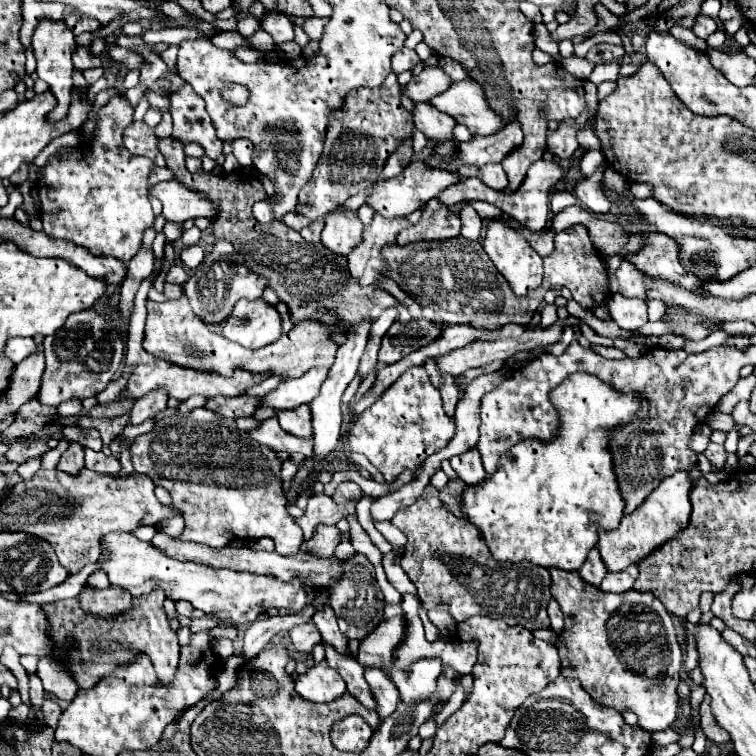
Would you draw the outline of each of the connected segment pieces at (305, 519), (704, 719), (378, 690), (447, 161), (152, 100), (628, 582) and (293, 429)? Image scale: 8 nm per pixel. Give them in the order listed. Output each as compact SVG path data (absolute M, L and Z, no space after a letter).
M314 493L308 501L308 507L306 507L304 515L300 519L296 519L296 523L302 527L304 537L310 539L318 525L336 525L342 517L354 515L354 513L356 513L354 503L336 505L328 495Z
M708 695L704 697L704 701L702 701L702 705L700 705L700 727L702 727L704 735L706 735L710 741L716 741L718 745L730 741L730 735L728 735L724 729L718 727L716 719L714 719L714 715L712 715L712 711L710 711L710 699L708 699Z
M366 669L364 677L370 683L370 689L372 689L372 695L376 701L376 713L378 713L380 721L384 721L386 717L390 717L394 713L394 709L400 701L398 689L380 669Z
M518 123L506 125L494 135L486 137L474 137L468 143L458 143L452 157L432 155L426 159L426 165L430 169L442 169L450 173L458 173L458 167L462 165L476 165L484 167L488 163L500 163L512 149L520 147L522 143L522 129Z
M148 90L144 96L149 101L150 105L157 106L162 112L167 111L170 106L168 96L157 95L157 93Z
M628 567L620 571L620 575L606 575L604 581L600 583L600 591L604 593L624 593L632 589L634 581L638 577L638 567Z
M300 405L290 411L280 411L278 413L280 427L288 431L290 435L310 439L312 437L312 425L310 425L310 415L308 415L308 405Z

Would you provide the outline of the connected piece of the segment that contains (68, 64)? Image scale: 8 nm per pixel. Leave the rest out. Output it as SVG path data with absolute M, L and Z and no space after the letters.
M42 19L40 25L36 27L34 31L34 37L32 37L32 47L34 47L34 55L36 55L36 61L38 61L38 67L36 67L36 73L42 81L46 81L50 85L50 91L52 95L56 97L56 107L46 115L46 123L54 125L58 123L60 119L64 119L68 115L68 109L70 109L70 101L72 101L72 53L76 51L76 39L74 39L74 33L64 25L64 21L48 21L48 19Z

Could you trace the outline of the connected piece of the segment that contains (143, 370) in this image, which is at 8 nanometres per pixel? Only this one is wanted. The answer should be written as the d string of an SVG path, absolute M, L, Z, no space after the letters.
M150 275L148 279L142 281L138 293L136 293L136 299L134 299L134 309L132 309L132 323L130 323L130 331L128 331L128 341L126 341L126 359L134 359L134 373L130 375L128 383L126 383L126 389L124 389L124 397L130 397L130 399L140 399L144 397L146 393L150 391L156 391L156 389L166 389L166 393L170 397L176 397L178 401L184 401L192 395L202 395L202 397L218 397L218 395L224 395L224 397L236 397L236 395L242 395L244 389L252 387L252 385L258 385L260 379L256 379L256 375L248 373L248 371L236 371L236 375L224 379L220 375L212 375L212 373L196 373L196 371L188 371L184 367L172 367L170 363L164 363L160 359L154 359L152 355L148 355L144 349L142 349L142 337L144 337L144 323L146 323L146 301L148 301L148 289L150 289L150 281L154 279L154 275Z

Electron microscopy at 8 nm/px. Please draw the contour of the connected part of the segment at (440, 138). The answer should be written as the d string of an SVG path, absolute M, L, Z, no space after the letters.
M428 103L416 105L414 123L416 123L416 129L420 129L426 135L426 139L436 145L444 141L454 141L456 121L450 115L444 115L442 111L428 107Z

